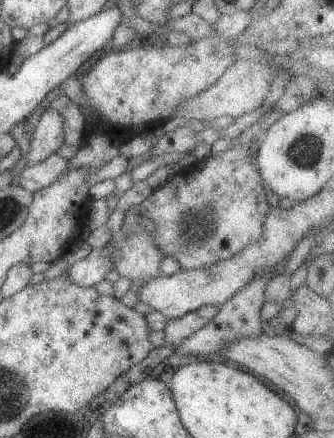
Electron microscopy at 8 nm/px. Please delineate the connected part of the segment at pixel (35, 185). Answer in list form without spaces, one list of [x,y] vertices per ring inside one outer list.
[[[54,152],[36,164],[25,164],[18,174],[18,186],[31,193],[38,192],[68,169],[71,167],[67,164],[66,159]]]

